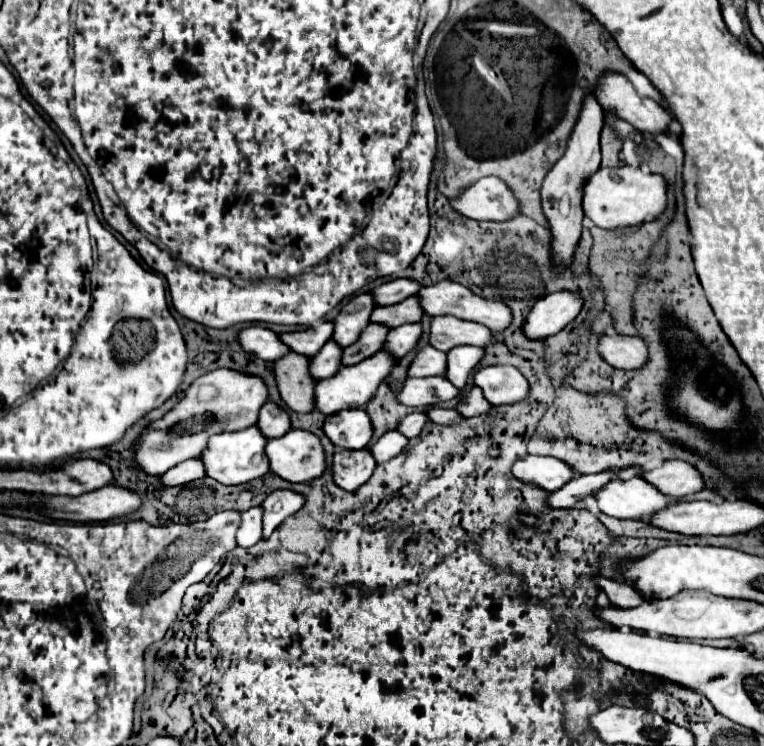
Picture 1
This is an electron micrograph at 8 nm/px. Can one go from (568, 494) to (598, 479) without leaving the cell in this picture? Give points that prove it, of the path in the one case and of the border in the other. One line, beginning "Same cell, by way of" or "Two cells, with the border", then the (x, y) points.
Same cell, by way of (594, 481)

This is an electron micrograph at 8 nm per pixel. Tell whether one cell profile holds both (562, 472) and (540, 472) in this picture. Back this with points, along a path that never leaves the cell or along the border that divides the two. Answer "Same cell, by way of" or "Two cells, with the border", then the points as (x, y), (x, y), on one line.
Same cell, by way of (551, 472)

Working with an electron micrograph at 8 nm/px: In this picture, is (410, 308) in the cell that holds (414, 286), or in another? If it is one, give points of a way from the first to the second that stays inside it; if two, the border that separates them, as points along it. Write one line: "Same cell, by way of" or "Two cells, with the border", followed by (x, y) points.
Two cells, with the border (376, 306), (396, 305), (397, 303), (400, 303), (401, 301), (404, 301), (405, 299), (408, 299), (409, 297), (415, 296), (417, 294)

